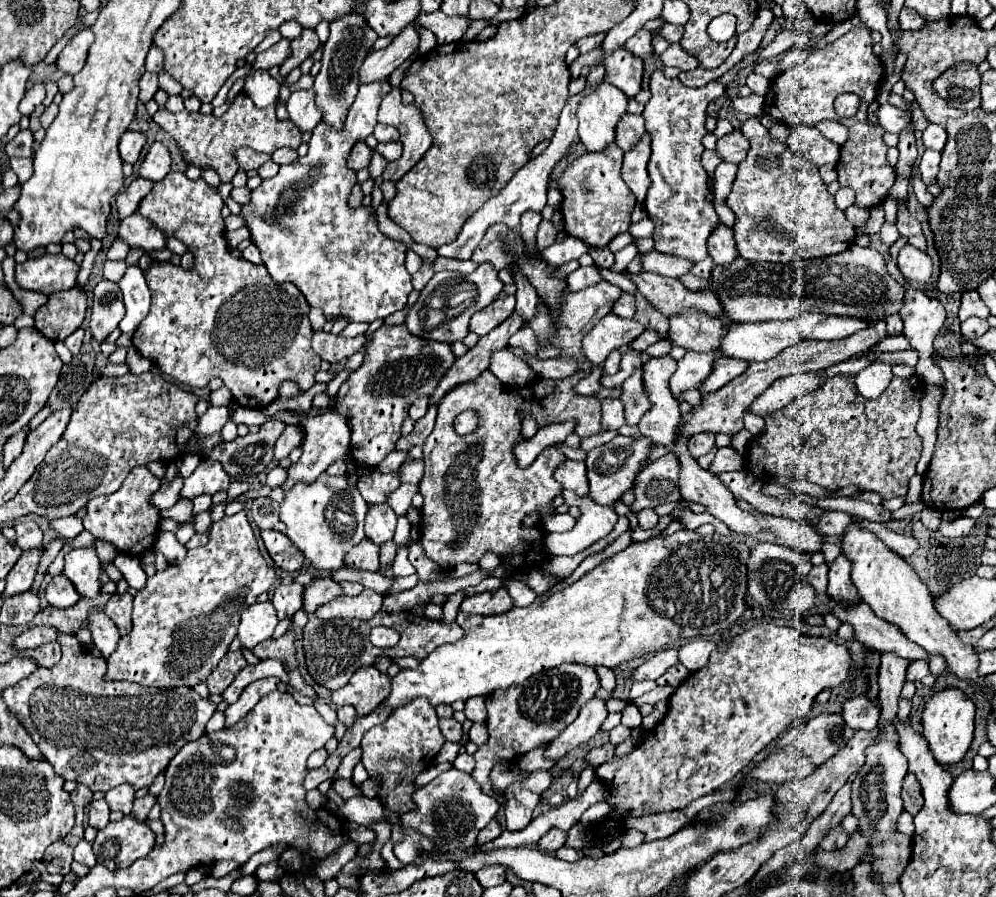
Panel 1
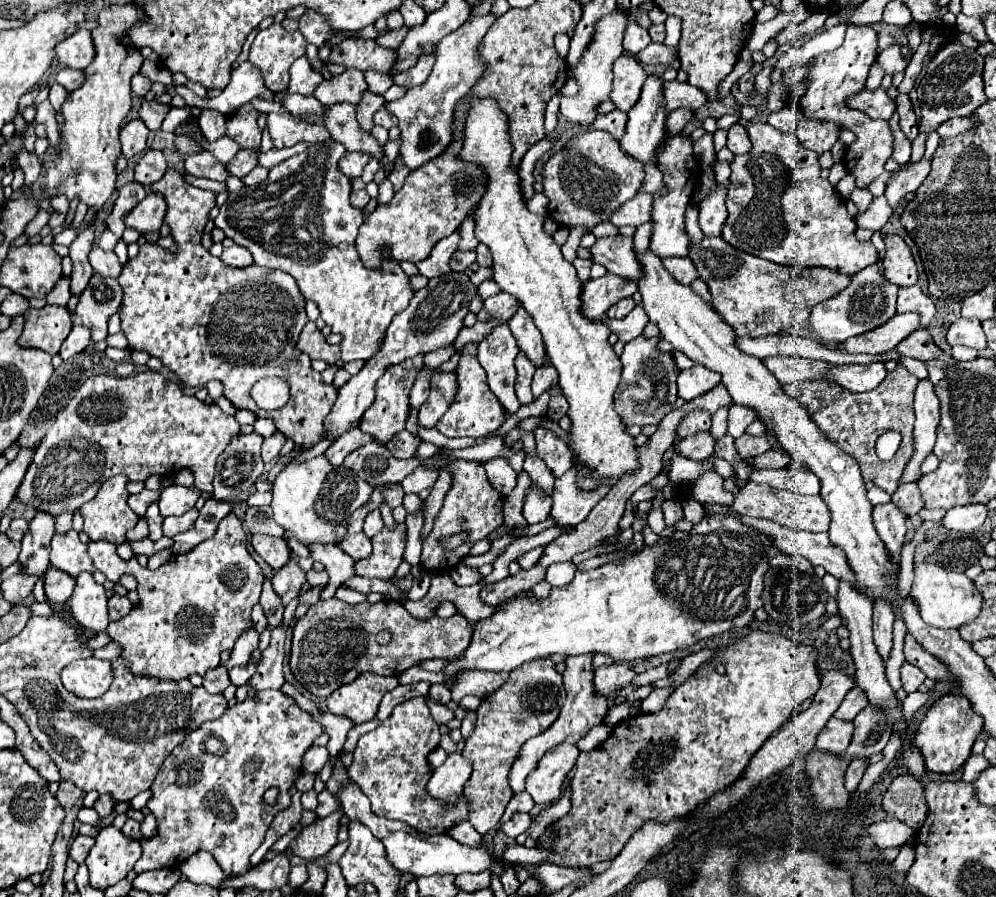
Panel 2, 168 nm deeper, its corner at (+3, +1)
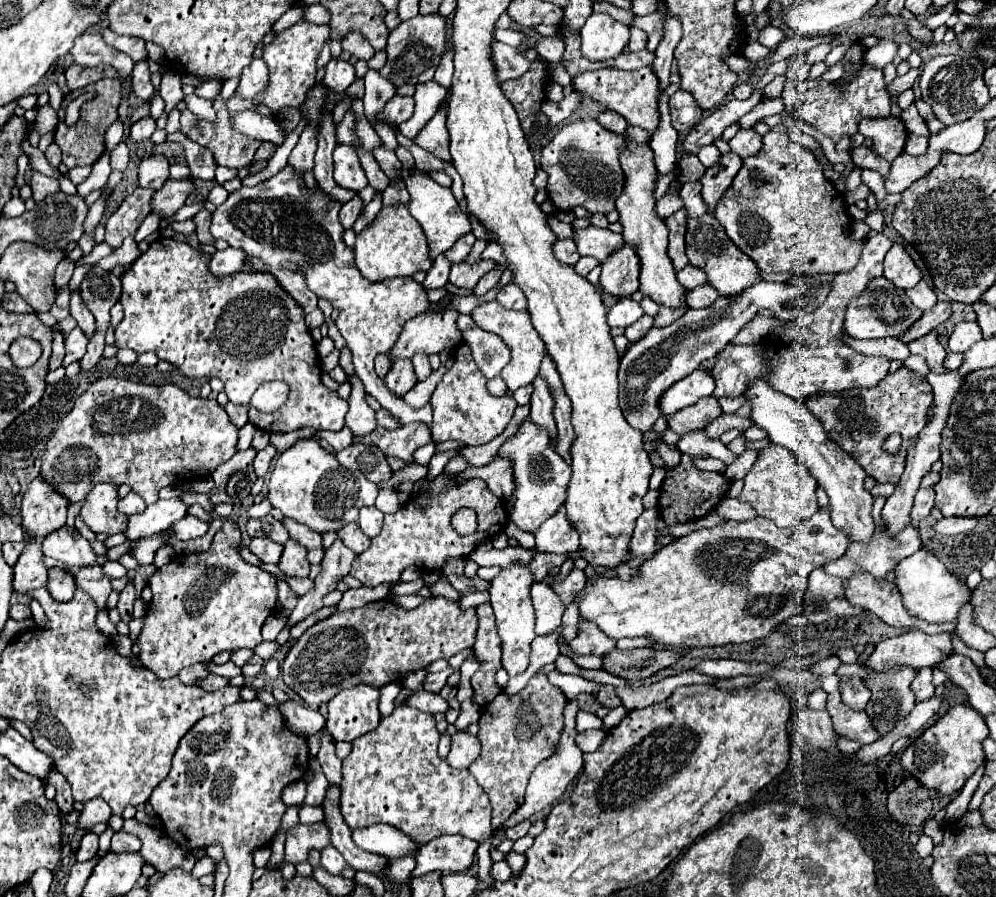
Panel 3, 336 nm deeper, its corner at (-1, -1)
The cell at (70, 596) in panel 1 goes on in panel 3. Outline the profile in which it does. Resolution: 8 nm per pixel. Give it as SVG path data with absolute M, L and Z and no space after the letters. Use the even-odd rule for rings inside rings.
M51 568L51 570L49 570L47 590L51 592L51 596L53 596L57 602L67 602L69 598L73 598L73 594L75 594L75 590L77 590L73 574L69 574L67 570L61 570L61 568Z

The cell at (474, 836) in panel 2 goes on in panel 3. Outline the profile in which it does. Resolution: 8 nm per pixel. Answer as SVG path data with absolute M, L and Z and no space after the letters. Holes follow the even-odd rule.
M439 836L433 842L419 846L417 868L413 876L423 876L427 872L463 872L475 858L477 842L463 836Z

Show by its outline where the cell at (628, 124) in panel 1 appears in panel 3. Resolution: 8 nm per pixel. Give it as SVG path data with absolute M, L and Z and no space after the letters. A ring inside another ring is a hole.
M605 110L605 112L601 112L599 116L597 116L597 122L603 126L603 128L607 128L607 130L611 130L611 132L615 132L615 134L625 134L625 130L627 130L627 120L621 116L621 114L615 114L613 110Z

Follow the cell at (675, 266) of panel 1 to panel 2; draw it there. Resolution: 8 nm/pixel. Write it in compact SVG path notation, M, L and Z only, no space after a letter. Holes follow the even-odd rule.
M663 258L663 266L679 284L691 284L695 278L699 278L689 258Z

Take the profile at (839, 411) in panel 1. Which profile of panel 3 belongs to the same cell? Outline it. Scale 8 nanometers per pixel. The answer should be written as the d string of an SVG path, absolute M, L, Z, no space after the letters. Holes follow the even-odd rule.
M899 368L895 374L887 374L875 388L851 388L837 394L813 394L807 400L807 408L823 424L827 436L851 454L863 470L877 482L897 484L909 446L917 440L919 430L927 422L927 410L933 402L929 382L907 368ZM889 434L901 434L901 446L895 454L883 448Z

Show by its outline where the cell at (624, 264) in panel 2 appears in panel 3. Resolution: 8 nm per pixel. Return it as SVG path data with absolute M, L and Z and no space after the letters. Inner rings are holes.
M591 224L587 228L573 228L573 242L581 256L595 256L603 264L607 254L623 244L623 236Z

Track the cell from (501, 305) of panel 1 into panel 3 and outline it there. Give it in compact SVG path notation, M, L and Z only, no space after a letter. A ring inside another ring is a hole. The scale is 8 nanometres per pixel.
M513 282L507 284L507 286L497 294L497 302L501 302L505 308L525 310L525 294L523 294L521 288L515 286Z

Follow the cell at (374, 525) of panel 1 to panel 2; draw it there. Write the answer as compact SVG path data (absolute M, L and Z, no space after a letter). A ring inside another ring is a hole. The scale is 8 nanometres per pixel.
M375 510L375 512L369 512L369 516L365 518L365 526L363 526L363 532L365 536L373 538L377 532L383 530L383 518L381 518L381 512Z

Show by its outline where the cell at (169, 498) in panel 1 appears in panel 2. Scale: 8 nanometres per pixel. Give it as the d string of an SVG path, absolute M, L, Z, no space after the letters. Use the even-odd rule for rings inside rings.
M143 490L139 494L133 494L129 496L129 506L133 508L133 512L137 512L139 516L145 516L147 508L155 502L159 502L159 496L161 496L161 490Z

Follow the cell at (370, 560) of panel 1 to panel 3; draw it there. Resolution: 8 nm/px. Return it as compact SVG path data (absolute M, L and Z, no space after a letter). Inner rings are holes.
M349 522L349 524L345 524L343 528L339 528L337 530L337 536L343 540L343 544L347 546L347 548L351 548L355 554L361 554L361 552L365 552L367 548L369 548L369 538L359 530L359 526L355 524L355 522Z

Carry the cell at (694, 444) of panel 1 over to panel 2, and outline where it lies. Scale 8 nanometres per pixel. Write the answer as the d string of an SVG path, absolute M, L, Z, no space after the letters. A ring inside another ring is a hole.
M693 412L693 416L687 416L681 422L679 428L679 438L687 438L687 436L695 436L699 432L709 432L711 430L711 416L705 412Z

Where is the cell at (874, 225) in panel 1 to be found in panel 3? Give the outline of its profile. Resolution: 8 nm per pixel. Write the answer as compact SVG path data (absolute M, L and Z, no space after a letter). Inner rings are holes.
M864 169L861 172L861 179L873 191L876 200L883 200L887 196L884 188L884 178L878 172Z

